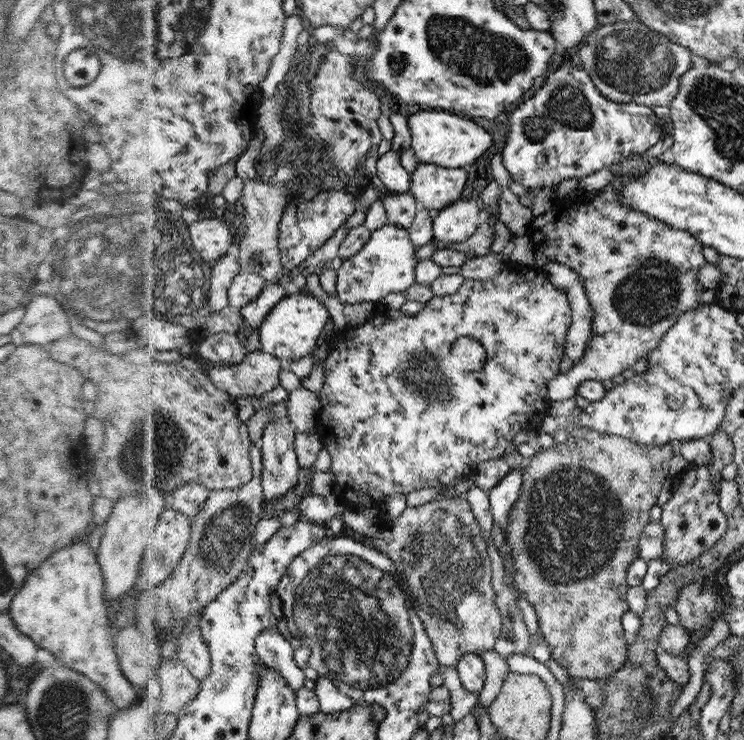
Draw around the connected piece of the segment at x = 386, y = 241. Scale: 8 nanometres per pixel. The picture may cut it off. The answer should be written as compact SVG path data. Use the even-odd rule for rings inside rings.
M388 224L374 231L372 240L356 256L346 259L338 270L338 296L348 304L356 304L381 302L392 292L405 292L415 283L419 266L417 250L418 246L410 242L408 228Z

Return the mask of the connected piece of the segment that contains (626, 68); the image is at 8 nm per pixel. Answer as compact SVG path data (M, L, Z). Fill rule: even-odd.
M626 22L600 24L596 32L590 33L576 56L582 61L582 69L590 74L596 88L604 96L617 103L636 103L653 108L669 107L680 91L682 76L693 68L692 53L688 48L670 41L666 35L646 26L636 31L636 24L626 24Z

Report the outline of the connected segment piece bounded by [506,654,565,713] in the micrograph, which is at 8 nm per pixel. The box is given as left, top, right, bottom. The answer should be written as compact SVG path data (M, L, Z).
M510 654L506 661L511 672L536 674L536 676L548 681L550 688L552 688L552 696L556 696L556 712L563 713L565 705L563 685L556 679L556 676L552 674L552 670L549 670L547 665L525 654Z

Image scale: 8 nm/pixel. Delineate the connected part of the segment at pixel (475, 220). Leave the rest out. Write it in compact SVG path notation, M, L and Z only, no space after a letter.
M458 199L434 213L433 234L443 242L462 242L476 232L482 218L479 201Z

